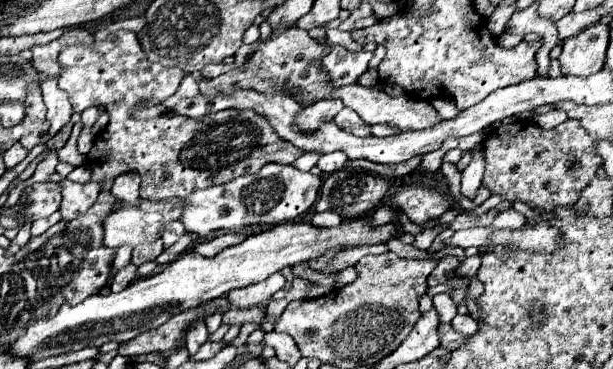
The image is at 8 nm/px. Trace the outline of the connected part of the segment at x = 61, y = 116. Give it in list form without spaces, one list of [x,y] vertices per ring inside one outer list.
[[[57,79],[45,81],[41,85],[41,91],[43,91],[43,103],[47,107],[47,117],[45,117],[41,131],[33,131],[31,135],[21,139],[21,145],[27,151],[31,151],[35,145],[47,143],[63,125],[69,123],[69,119],[73,115],[73,109],[69,105],[69,97],[67,97],[65,91],[59,89]]]

